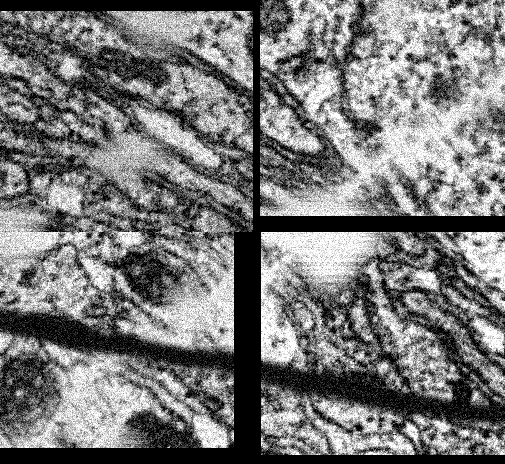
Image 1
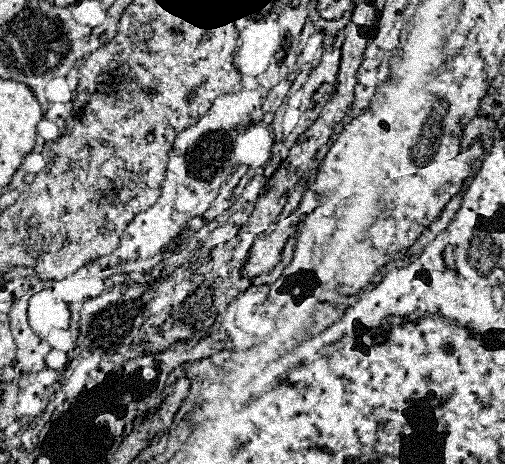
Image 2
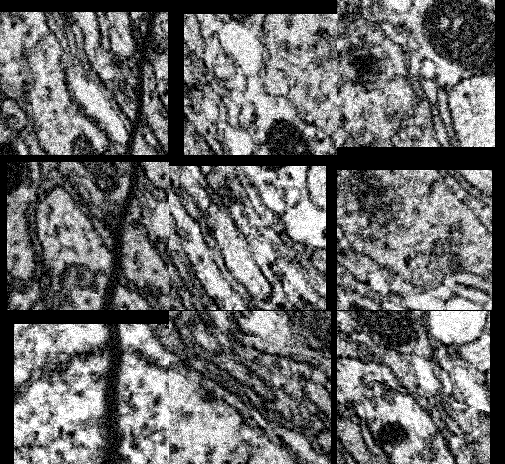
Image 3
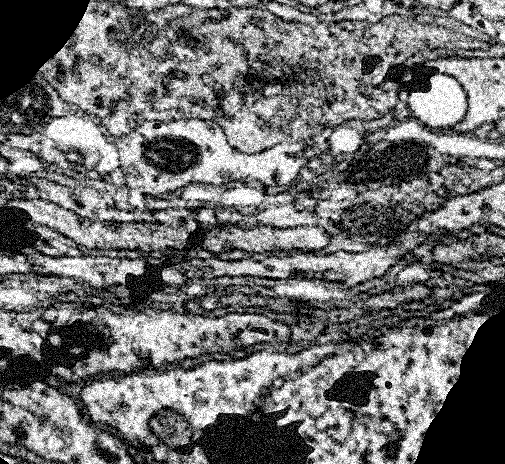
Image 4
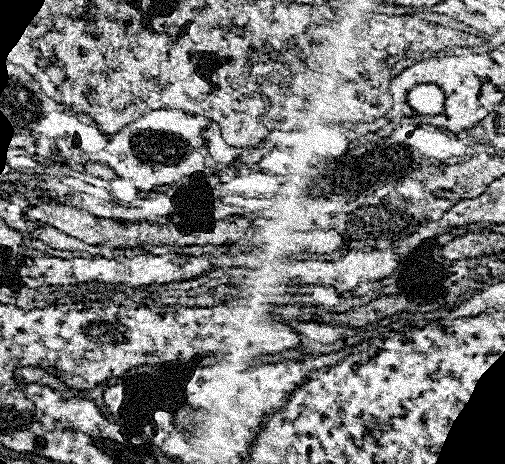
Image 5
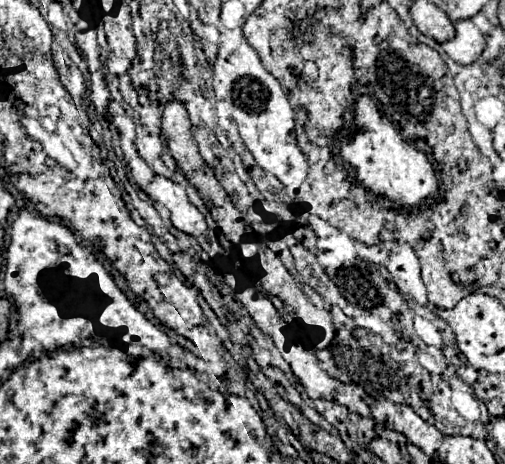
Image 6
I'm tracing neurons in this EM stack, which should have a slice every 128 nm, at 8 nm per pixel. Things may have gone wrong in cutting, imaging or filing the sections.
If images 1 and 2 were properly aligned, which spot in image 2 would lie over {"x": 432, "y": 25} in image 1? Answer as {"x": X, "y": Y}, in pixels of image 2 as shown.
{"x": 474, "y": 403}

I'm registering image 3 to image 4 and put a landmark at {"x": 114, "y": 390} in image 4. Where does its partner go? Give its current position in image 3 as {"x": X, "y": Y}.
{"x": 76, "y": 224}

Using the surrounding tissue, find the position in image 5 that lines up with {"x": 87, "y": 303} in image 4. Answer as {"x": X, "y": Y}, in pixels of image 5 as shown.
{"x": 95, "y": 302}

